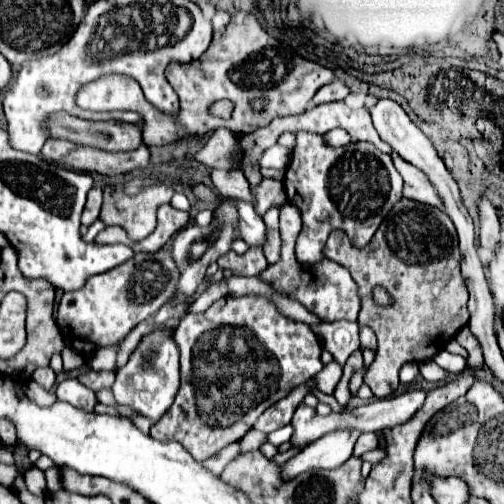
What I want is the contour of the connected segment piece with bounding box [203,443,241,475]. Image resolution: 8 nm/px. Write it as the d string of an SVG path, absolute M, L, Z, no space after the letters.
M231 443L229 447L221 449L217 455L205 459L205 461L203 461L203 467L209 469L209 471L213 471L213 475L221 475L221 471L223 471L235 457L239 457L239 455L241 455L239 445L237 445L237 443Z

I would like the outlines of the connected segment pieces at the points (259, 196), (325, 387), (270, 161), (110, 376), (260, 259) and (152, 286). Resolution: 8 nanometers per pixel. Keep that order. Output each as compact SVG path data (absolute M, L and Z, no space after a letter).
M261 179L259 185L251 187L253 193L253 207L255 211L269 211L271 207L281 207L287 199L285 199L285 191L283 191L283 183L275 181L275 179Z
M333 361L333 363L325 365L325 367L315 375L313 383L317 383L317 389L319 389L321 393L333 395L335 385L339 383L339 379L341 379L341 367Z
M275 145L269 147L261 157L261 167L273 167L273 169L285 169L289 163L289 149Z
M85 371L79 375L79 381L93 391L111 389L111 385L115 381L115 373L113 371Z
M249 247L247 253L243 253L243 255L229 251L225 257L217 259L217 263L221 269L231 269L233 275L247 275L247 277L259 275L259 271L263 271L268 265L263 250L259 247Z
M165 249L157 253L137 253L133 259L129 259L129 263L123 263L113 271L89 277L83 289L63 293L61 297L57 309L57 325L65 343L79 355L85 355L83 359L87 365L97 349L121 343L135 325L155 315L161 303L165 303L175 293L177 279L179 271L171 253Z

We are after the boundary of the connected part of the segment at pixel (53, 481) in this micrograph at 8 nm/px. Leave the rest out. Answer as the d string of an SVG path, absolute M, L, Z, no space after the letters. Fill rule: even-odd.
M57 467L47 469L45 475L47 475L47 491L59 491L61 489L61 475L59 475Z

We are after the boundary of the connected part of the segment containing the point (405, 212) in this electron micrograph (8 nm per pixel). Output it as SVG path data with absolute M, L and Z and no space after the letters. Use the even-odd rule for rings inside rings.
M401 199L381 223L381 237L377 237L377 241L373 239L367 247L357 249L342 230L335 230L323 247L323 255L349 269L359 285L363 309L359 311L357 323L361 327L371 327L379 343L375 361L363 375L363 381L377 399L389 397L397 389L401 365L433 359L469 321L469 291L459 269L461 257L455 225L439 207ZM375 285L391 293L391 307L373 303L371 291Z

